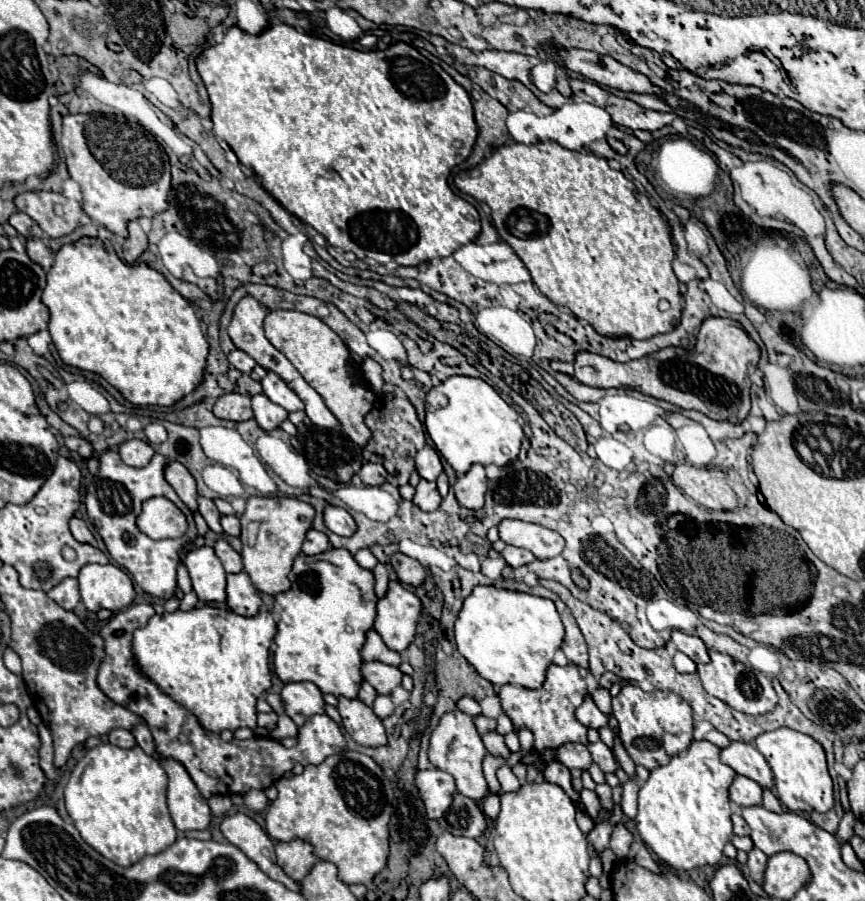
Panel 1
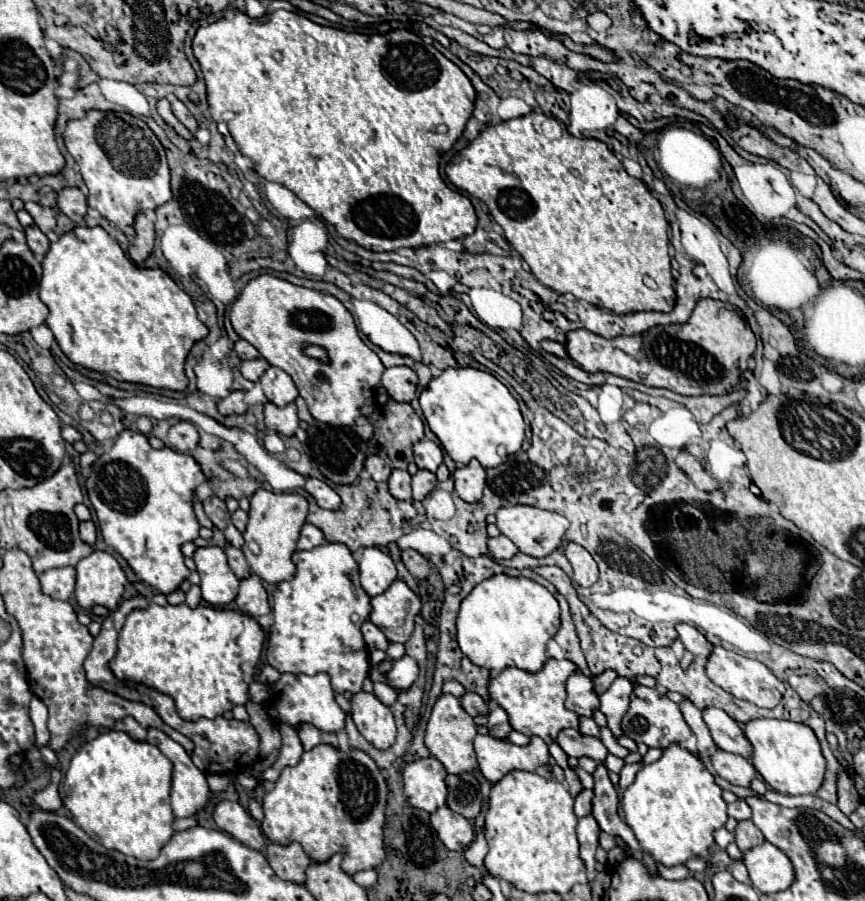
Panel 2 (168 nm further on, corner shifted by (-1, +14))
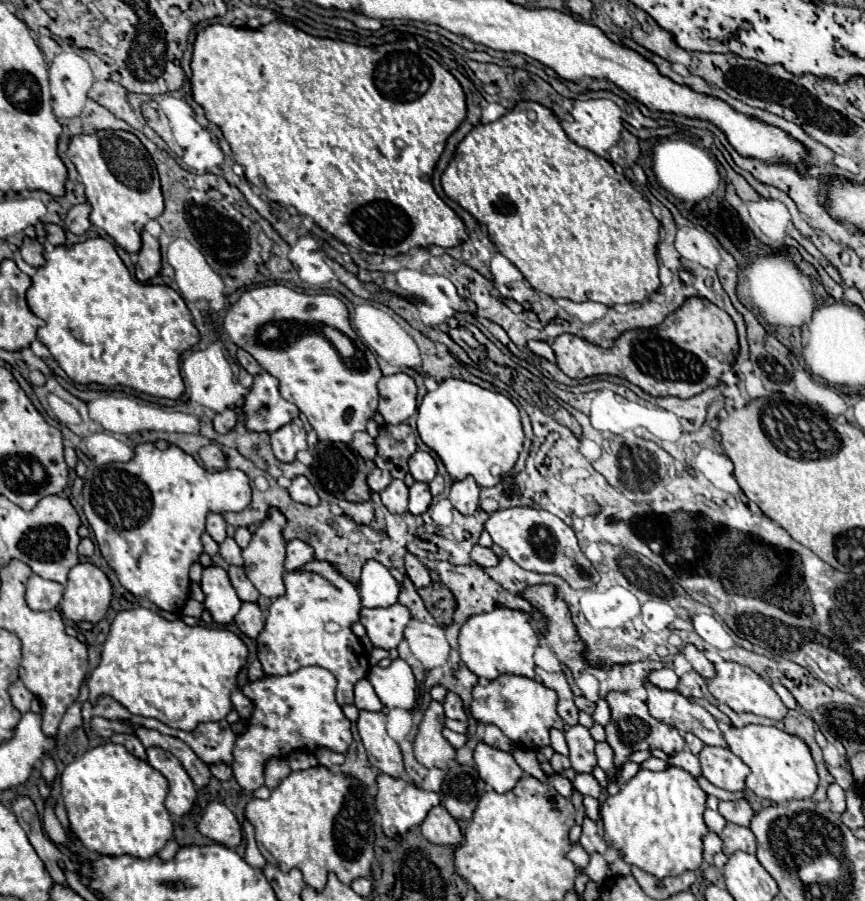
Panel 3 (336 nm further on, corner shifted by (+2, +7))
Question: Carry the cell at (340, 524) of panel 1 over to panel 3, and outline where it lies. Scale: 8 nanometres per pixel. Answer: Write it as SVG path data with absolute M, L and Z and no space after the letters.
M294 477L288 493L296 503L304 503L304 505L318 505L320 503L314 487L310 485L310 481L306 477Z

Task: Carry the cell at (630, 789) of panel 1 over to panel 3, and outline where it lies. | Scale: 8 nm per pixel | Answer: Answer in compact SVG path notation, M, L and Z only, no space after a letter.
M606 741L604 743L596 743L596 757L598 757L598 765L604 771L610 771L614 767L614 763L612 763L614 751L612 751L612 747Z

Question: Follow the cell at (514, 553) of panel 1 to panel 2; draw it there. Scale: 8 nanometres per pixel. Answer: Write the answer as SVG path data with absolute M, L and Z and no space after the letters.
M497 536L497 538L489 538L489 552L491 552L491 556L493 558L497 558L497 560L503 560L503 558L513 558L517 552L519 552L519 548L507 538L507 536Z

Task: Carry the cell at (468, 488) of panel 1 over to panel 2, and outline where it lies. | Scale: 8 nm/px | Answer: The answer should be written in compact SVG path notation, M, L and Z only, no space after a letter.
M471 460L467 466L453 472L453 480L455 494L459 498L463 498L465 502L479 502L485 488L485 468L477 460Z

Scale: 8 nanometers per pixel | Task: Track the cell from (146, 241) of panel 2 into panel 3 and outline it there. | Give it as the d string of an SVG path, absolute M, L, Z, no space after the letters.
M148 231L142 233L142 249L138 253L138 263L136 263L136 277L138 281L146 283L154 279L162 269L162 255L160 255L160 243L154 239Z

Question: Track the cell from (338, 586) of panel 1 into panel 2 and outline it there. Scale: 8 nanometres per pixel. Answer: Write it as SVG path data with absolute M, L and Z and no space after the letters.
M323 542L311 550L297 550L293 554L293 562L297 566L295 578L277 584L273 594L273 626L267 638L267 662L283 672L303 672L303 674L317 674L325 672L331 678L333 690L343 694L357 694L361 692L363 680L369 676L369 652L361 636L363 622L371 616L371 602L369 594L361 588L359 582L359 566L345 544L339 542Z

